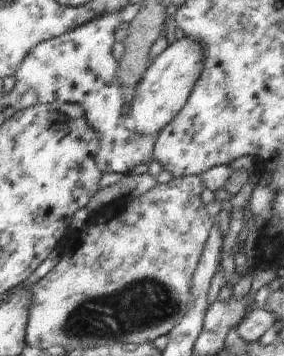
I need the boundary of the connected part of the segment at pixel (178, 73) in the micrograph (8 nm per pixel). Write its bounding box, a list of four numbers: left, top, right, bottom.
[127,36,204,135]

